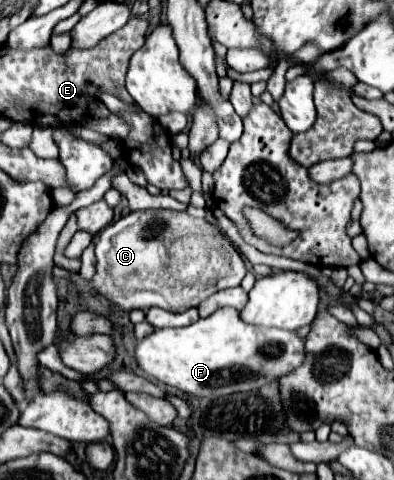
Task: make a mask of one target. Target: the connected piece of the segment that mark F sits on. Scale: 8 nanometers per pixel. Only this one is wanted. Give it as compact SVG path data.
M222 307L188 327L156 329L136 343L134 357L148 377L188 395L214 399L254 391L294 371L304 361L304 341L294 331L248 325L236 309Z

